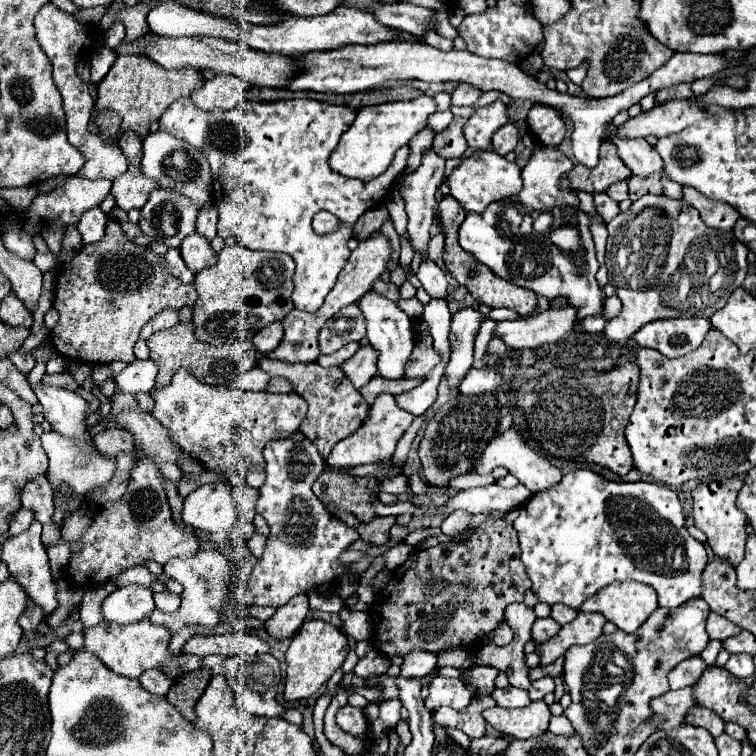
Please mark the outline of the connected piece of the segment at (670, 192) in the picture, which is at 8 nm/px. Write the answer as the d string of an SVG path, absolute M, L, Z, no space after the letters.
M661 172L661 180L663 180L663 186L665 186L665 194L667 194L669 198L675 198L675 200L681 200L681 198L683 198L683 192L681 192L681 184L667 180L665 172Z

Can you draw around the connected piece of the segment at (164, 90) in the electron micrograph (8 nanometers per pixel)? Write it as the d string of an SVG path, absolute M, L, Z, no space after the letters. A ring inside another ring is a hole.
M117 56L115 64L107 72L107 76L97 84L97 102L89 120L89 132L97 134L101 140L105 138L117 138L127 130L133 130L141 138L149 134L149 126L161 118L161 114L167 110L169 104L173 104L179 98L191 96L191 92L199 90L203 86L203 76L195 68L183 68L183 70L167 70L155 62L151 62L149 56Z

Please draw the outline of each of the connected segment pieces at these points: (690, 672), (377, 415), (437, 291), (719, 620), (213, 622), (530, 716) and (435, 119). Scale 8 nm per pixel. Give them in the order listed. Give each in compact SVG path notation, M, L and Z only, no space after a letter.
M693 656L691 660L683 660L675 670L671 670L669 674L669 684L671 684L671 690L679 690L679 688L687 688L687 686L693 686L695 680L699 680L699 676L705 672L707 664L699 658L699 656Z
M379 394L369 412L371 412L369 420L357 432L353 432L351 436L347 436L339 444L335 444L335 448L331 450L331 454L325 458L325 464L329 468L337 468L337 470L345 470L347 472L353 466L389 460L393 456L393 452L395 452L395 446L397 446L399 438L403 436L403 432L411 426L413 418L415 418L413 414L401 410L395 404L395 398L391 394Z
M425 260L425 262L419 266L417 278L421 280L425 292L427 292L431 298L441 298L441 300L451 302L451 296L449 296L449 292L447 292L445 272L443 272L439 266L435 266L433 260Z
M709 612L707 616L707 634L711 640L727 640L735 634L739 634L741 628L735 628L735 624L731 624L727 618L715 614L715 612Z
M199 550L197 554L189 556L189 558L175 558L169 560L163 566L163 574L171 580L177 580L183 584L183 594L181 594L181 610L173 612L173 614L165 614L159 610L153 610L149 620L153 624L165 626L169 628L173 634L183 628L183 626L205 626L205 628L213 628L219 624L221 616L223 616L223 606L225 606L225 598L227 592L225 588L221 588L221 552L217 550Z
M539 700L539 702L531 702L525 708L513 708L513 710L493 706L483 712L483 718L497 732L517 740L527 740L547 732L551 712L549 706L543 700Z
M445 110L445 112L435 112L435 114L429 116L429 126L431 126L435 132L441 132L443 128L449 126L451 118L453 118L453 116L451 116L449 110Z

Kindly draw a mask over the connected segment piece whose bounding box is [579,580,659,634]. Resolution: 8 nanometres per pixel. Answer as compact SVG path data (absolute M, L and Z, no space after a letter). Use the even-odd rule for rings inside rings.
M625 580L601 588L581 604L579 612L599 612L619 630L635 634L657 606L657 594L653 588Z

